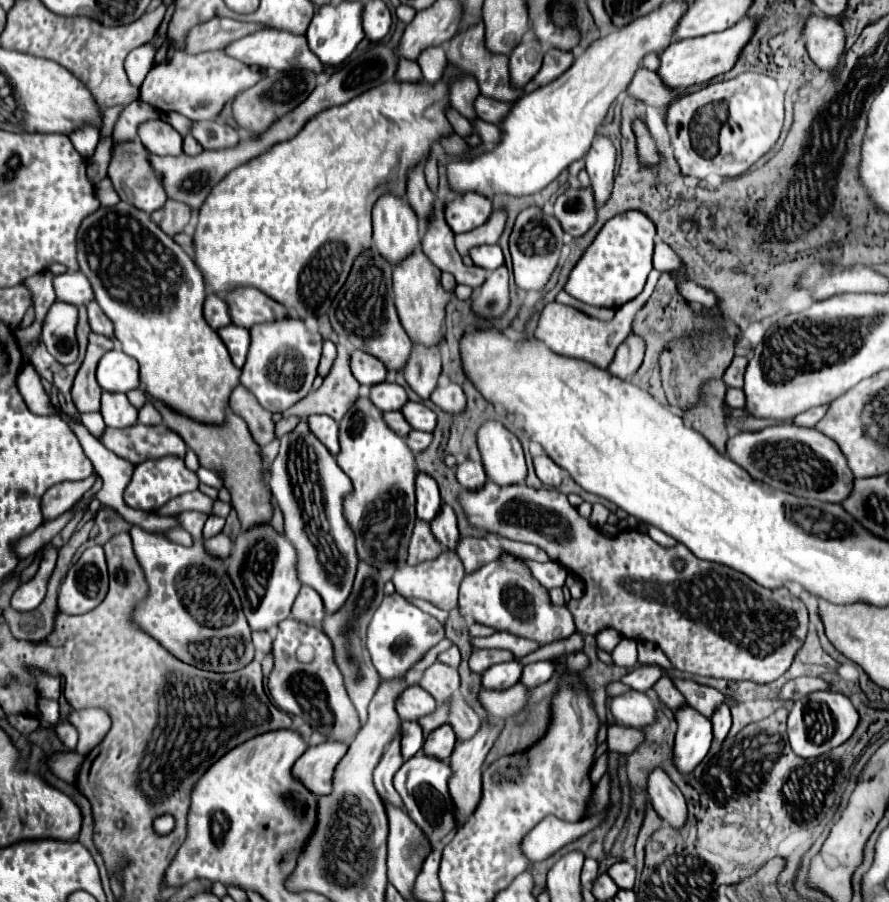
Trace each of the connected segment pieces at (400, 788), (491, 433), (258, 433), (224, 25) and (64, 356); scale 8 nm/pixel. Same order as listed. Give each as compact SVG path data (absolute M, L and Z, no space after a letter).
M416 753L412 759L404 761L402 767L394 775L394 789L402 797L404 809L410 815L410 819L422 829L426 839L432 847L436 847L440 841L446 839L446 835L454 835L458 829L458 821L454 817L456 807L448 791L448 781L452 777L452 769L448 763L428 757L426 753Z
M488 419L478 429L478 449L486 475L498 485L512 485L526 479L526 461L518 437L502 423Z
M234 387L230 395L230 409L248 423L248 429L260 447L274 439L274 423L270 419L272 415L260 407L256 397L250 395L246 387Z
M214 17L206 23L198 23L194 29L190 29L190 33L186 33L184 51L190 55L214 51L262 27L264 25L258 25L258 23L242 23L228 17Z
M56 301L44 319L42 343L46 345L48 353L62 365L74 363L78 357L78 343L74 335L76 321L78 309L62 301Z

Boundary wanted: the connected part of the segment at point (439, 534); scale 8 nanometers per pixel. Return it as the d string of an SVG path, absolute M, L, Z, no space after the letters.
M444 505L436 517L436 521L430 523L434 537L442 545L444 551L456 551L456 545L460 541L460 533L456 527L456 515L450 505Z

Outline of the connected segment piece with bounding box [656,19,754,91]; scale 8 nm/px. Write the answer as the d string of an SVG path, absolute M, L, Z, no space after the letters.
M742 19L736 25L732 25L730 29L726 29L726 31L710 33L710 35L704 35L704 37L676 41L660 55L660 67L658 67L656 73L658 73L658 77L662 79L662 83L666 87L676 89L676 91L678 89L686 89L690 85L706 83L706 81L710 81L716 75L728 73L734 67L742 47L748 43L748 39L752 35L752 29L754 29L754 21L752 19L750 21Z

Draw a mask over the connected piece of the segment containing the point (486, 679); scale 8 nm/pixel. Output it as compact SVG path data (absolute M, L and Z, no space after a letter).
M518 659L498 663L482 673L482 687L486 689L506 689L520 681L524 665Z

